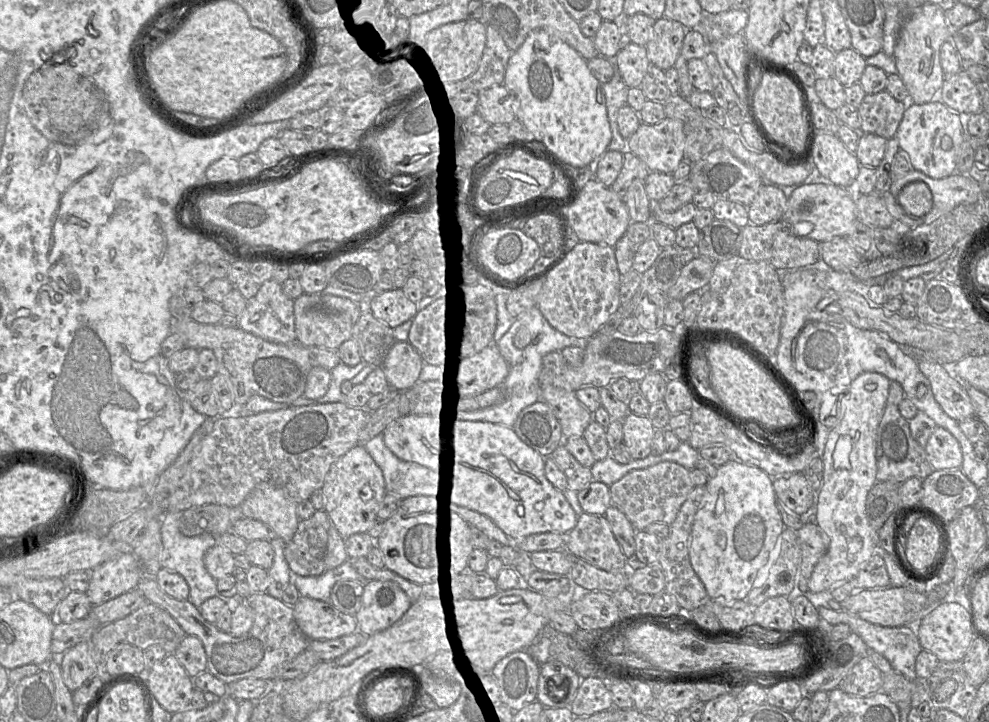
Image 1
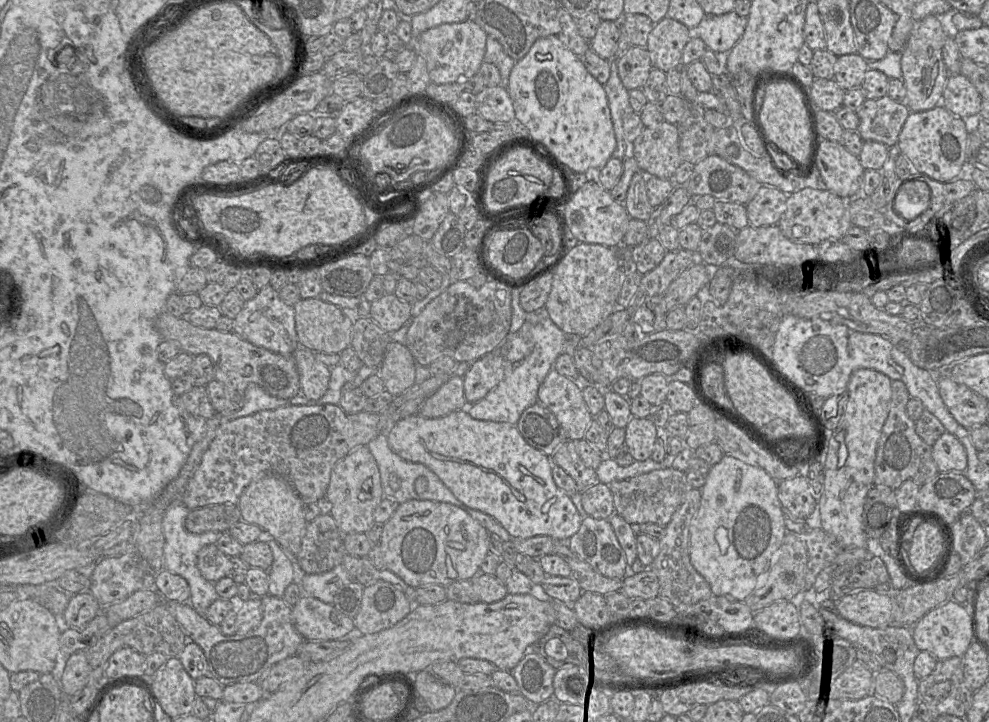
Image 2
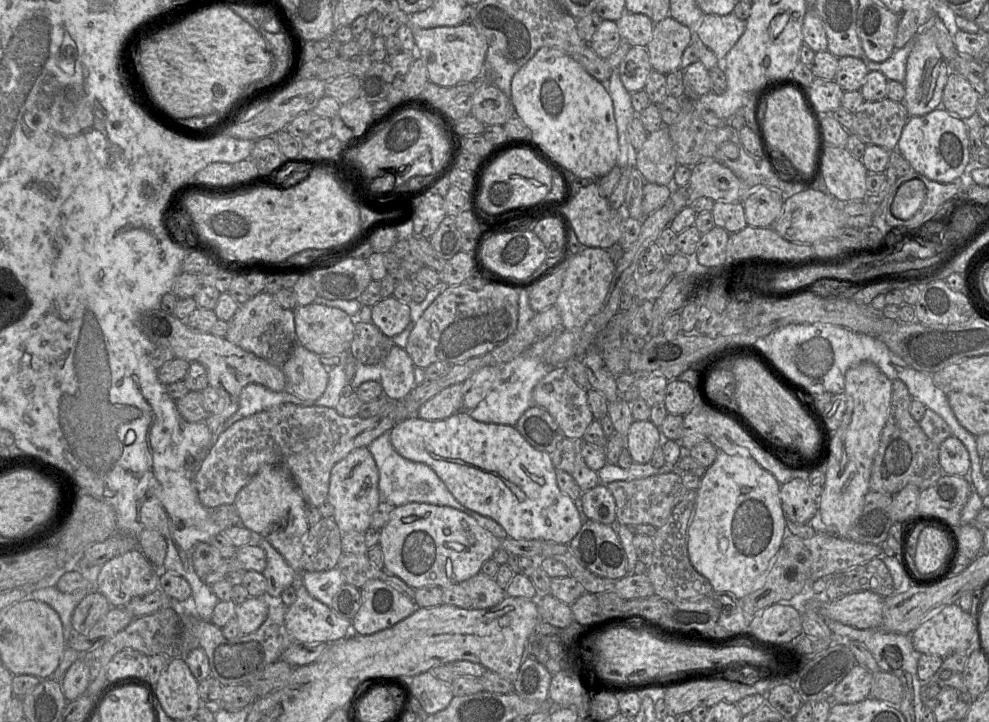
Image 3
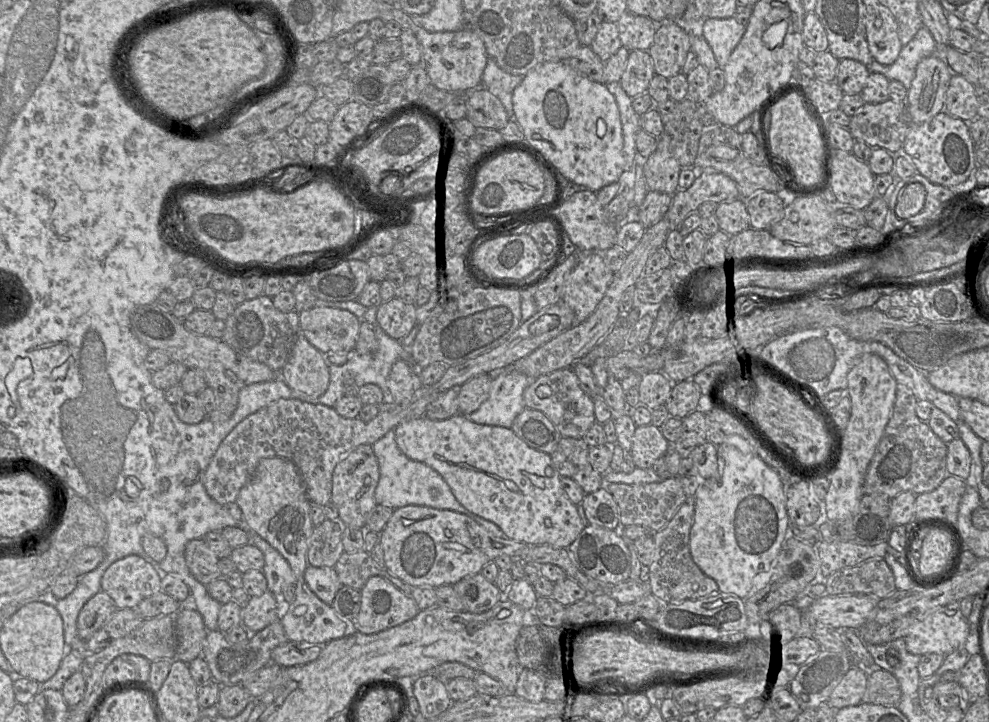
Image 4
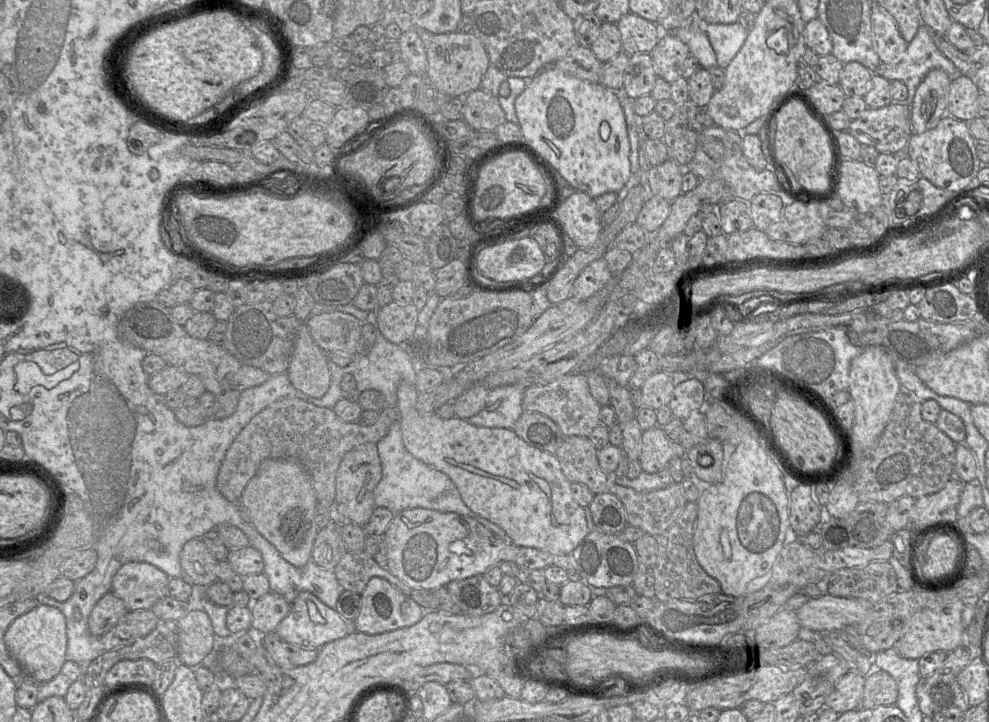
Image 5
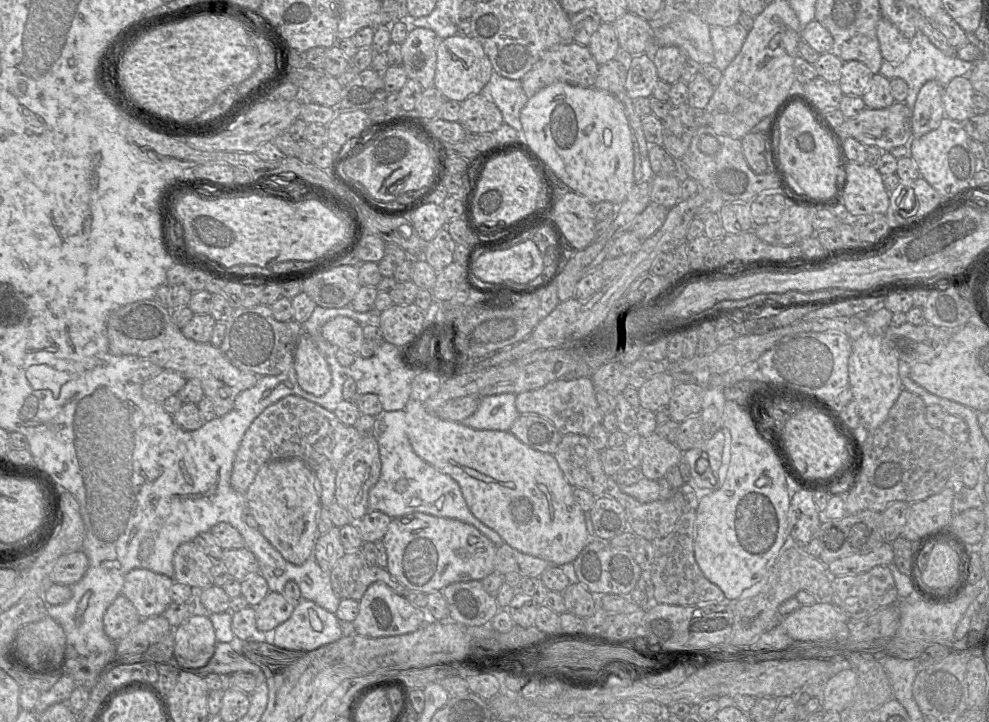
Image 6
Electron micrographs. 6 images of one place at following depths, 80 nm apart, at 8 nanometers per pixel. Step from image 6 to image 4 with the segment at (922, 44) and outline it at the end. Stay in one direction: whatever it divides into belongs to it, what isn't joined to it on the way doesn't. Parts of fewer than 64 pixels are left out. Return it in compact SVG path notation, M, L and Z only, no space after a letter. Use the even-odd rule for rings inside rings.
M922 26L913 39L902 47L893 64L882 65L874 59L867 67L870 72L881 73L890 81L901 82L908 92L918 63L933 54L942 54L941 49L945 47L939 46L930 31Z

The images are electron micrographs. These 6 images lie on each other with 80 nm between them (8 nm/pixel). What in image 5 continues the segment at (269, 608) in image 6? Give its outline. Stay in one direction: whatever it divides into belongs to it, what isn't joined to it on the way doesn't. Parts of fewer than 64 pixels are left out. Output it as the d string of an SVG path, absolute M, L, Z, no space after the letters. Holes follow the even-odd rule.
M269 591L250 606L251 628L259 635L275 632L279 623L289 614L290 606L283 595Z

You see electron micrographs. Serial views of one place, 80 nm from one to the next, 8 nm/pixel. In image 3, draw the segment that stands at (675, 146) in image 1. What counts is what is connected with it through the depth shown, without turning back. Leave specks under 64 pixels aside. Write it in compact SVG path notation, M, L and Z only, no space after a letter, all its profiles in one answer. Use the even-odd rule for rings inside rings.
M668 126L648 133L646 141L636 153L636 168L646 183L673 186L677 166Z

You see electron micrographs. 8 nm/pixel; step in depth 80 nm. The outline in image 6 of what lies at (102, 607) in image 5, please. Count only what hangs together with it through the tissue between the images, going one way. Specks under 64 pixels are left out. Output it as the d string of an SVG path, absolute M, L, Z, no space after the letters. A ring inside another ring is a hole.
M120 594L104 613L104 632L111 640L116 641L138 625L141 619L133 604Z

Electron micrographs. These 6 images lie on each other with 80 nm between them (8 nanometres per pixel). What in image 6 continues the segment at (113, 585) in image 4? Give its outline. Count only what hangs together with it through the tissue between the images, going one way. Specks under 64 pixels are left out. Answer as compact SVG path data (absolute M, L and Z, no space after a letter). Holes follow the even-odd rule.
M135 568L125 575L121 594L133 604L141 618L158 616L162 615L172 602L170 588L173 582L173 578L166 575L158 574L145 568Z

